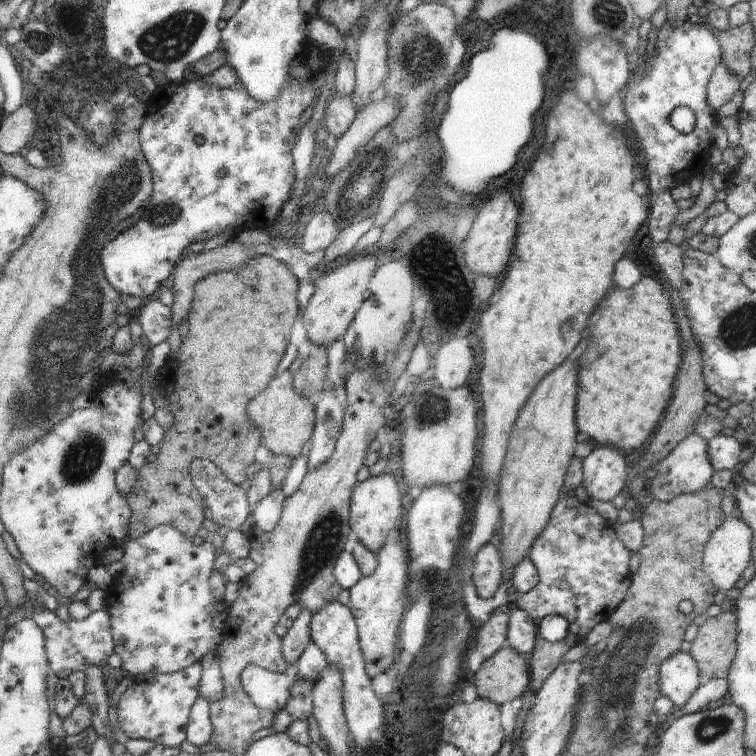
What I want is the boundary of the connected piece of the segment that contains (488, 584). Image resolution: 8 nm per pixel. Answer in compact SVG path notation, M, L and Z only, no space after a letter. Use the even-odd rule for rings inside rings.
M492 543L481 546L471 567L472 580L480 598L492 598L503 580L503 557Z

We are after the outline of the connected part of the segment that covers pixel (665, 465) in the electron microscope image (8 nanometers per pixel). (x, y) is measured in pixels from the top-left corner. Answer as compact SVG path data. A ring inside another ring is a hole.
M696 433L686 435L670 454L656 464L656 476L649 482L646 497L656 498L659 501L671 501L677 496L702 490L710 484L714 467L710 464L707 451L707 440Z

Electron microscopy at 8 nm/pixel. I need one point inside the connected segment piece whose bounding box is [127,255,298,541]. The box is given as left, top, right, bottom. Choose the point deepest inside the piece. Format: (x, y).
(240, 321)

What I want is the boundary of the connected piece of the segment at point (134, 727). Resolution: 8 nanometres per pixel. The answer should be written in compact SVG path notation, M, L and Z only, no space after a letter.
M198 661L175 673L138 675L119 700L116 716L118 726L128 738L142 738L157 745L178 749L187 739L186 727L192 705L199 697L201 674L201 664Z

